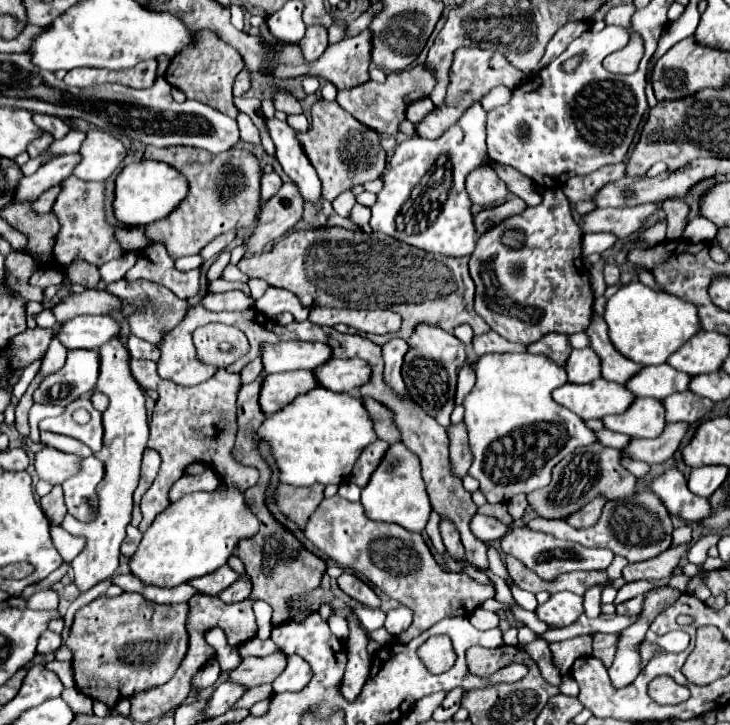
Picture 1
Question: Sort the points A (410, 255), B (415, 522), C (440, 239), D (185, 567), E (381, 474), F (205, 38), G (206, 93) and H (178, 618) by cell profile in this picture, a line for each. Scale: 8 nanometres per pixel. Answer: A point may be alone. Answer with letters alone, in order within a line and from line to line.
A
B E
C
D
F G
H

